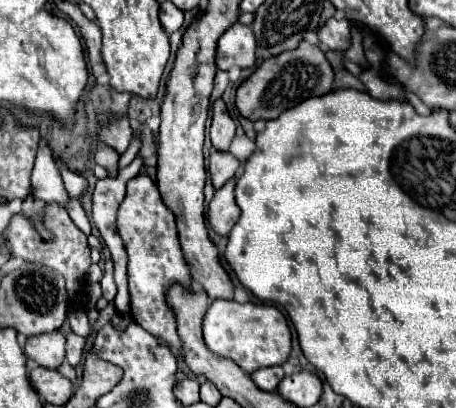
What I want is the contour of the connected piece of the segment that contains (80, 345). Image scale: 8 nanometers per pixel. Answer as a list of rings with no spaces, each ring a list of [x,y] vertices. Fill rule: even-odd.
[[[68,333],[66,339],[68,339],[68,345],[66,345],[66,347],[68,347],[68,349],[66,349],[66,359],[68,359],[70,365],[76,367],[76,365],[80,363],[80,359],[82,359],[86,339],[80,337],[80,335],[76,335],[76,333]]]

